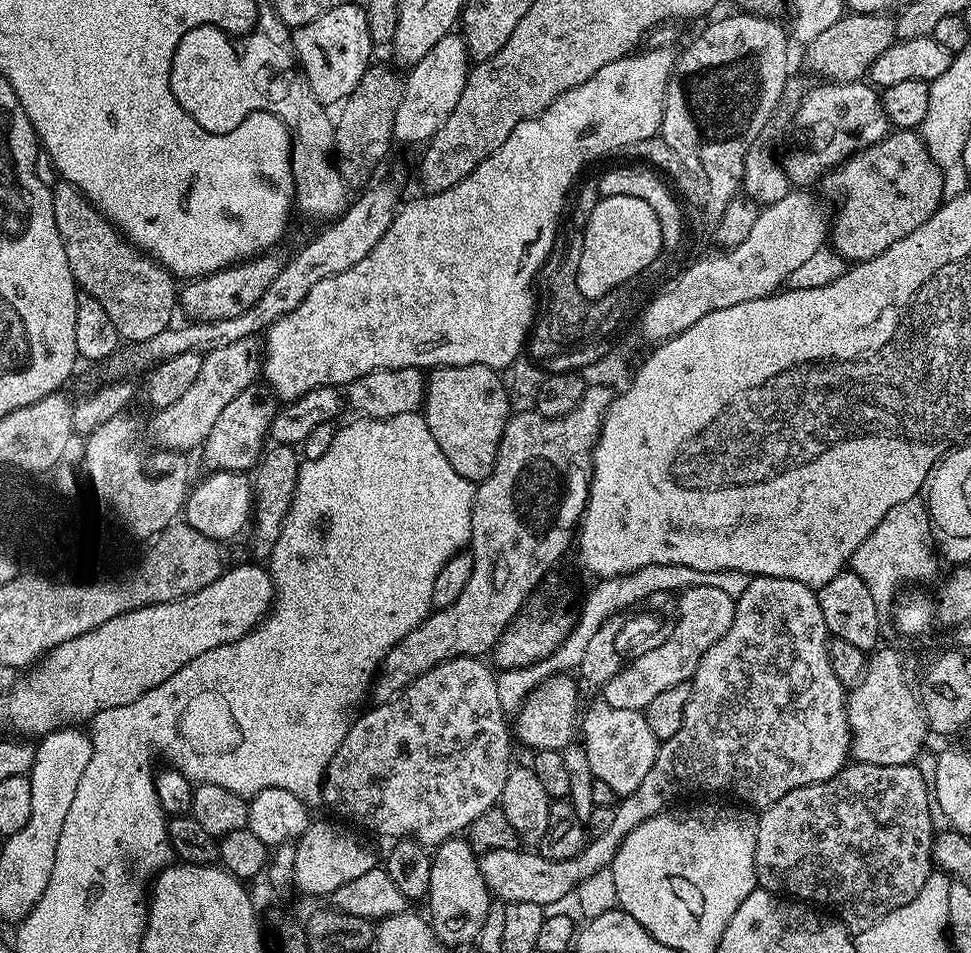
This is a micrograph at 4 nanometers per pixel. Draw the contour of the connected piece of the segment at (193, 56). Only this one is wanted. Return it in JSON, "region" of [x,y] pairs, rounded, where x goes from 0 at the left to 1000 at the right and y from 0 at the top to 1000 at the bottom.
{"region":[[[279,7],[267,9],[264,27],[254,36],[239,37],[215,25],[205,25],[183,44],[183,52],[179,52],[179,61],[175,69],[175,94],[187,111],[187,115],[196,123],[199,130],[207,139],[216,141],[233,141],[244,129],[245,124],[260,118],[277,118],[287,122],[297,133],[301,144],[301,185],[305,189],[304,217],[309,218],[317,227],[330,233],[342,233],[353,227],[360,213],[360,198],[352,187],[350,177],[346,175],[344,161],[346,158],[346,131],[343,123],[338,123],[339,114],[319,94],[316,84],[305,61],[305,50],[301,46],[302,30],[290,24]]]}

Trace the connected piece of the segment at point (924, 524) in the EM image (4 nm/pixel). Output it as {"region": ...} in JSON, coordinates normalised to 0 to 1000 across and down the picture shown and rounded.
{"region":[[[944,523],[925,527],[912,538],[912,544],[880,577],[875,589],[875,598],[892,611],[892,619],[896,619],[896,627],[900,627],[902,639],[907,648],[920,645],[921,635],[928,624],[929,618],[938,609],[956,609],[964,600],[966,576],[960,559],[960,545],[956,538],[955,528]]]}

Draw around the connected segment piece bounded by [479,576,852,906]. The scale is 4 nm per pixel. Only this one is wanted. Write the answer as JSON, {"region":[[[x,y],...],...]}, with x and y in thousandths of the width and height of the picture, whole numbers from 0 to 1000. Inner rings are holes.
{"region":[[[781,604],[763,625],[757,626],[757,632],[752,661],[723,686],[717,706],[713,708],[711,737],[706,737],[706,753],[702,753],[698,770],[681,780],[674,804],[669,804],[657,829],[633,845],[630,861],[623,867],[622,873],[615,875],[614,881],[607,880],[591,900],[582,902],[567,902],[552,892],[536,894],[535,889],[505,892],[493,899],[496,921],[512,945],[520,950],[550,946],[567,951],[588,941],[604,921],[627,910],[645,875],[661,867],[665,858],[685,851],[700,827],[709,831],[747,831],[750,835],[759,835],[766,844],[775,844],[779,850],[786,850],[814,829],[859,816],[859,812],[874,801],[877,764],[873,761],[873,731],[871,720],[863,707],[859,707],[853,689],[855,664],[851,648],[847,648],[843,624],[821,609]]]}

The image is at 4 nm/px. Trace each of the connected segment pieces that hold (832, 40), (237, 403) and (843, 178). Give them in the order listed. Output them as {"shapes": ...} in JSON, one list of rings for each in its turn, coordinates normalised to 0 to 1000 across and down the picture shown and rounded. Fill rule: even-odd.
{"shapes":[[[[877,13],[869,16],[862,25],[853,28],[848,36],[842,36],[842,40],[838,40],[838,44],[830,47],[827,51],[829,69],[838,79],[844,80],[840,82],[859,88],[890,84],[897,77],[900,65],[904,65],[904,61],[908,61],[908,57],[912,57],[912,52],[923,45],[923,20],[922,16],[913,13]]],[[[265,401],[253,405],[253,409],[249,409],[249,413],[245,413],[245,418],[240,418],[234,426],[229,430],[229,434],[225,434],[225,439],[220,443],[220,448],[216,451],[216,455],[210,461],[208,467],[208,475],[210,474],[211,492],[219,495],[249,495],[254,496],[255,491],[263,492],[266,484],[273,473],[274,465],[277,461],[280,444],[286,431],[286,417],[280,407],[274,401]]],[[[943,136],[916,137],[915,142],[908,144],[907,147],[904,148],[903,151],[898,151],[897,153],[895,153],[895,155],[887,155],[886,158],[873,165],[873,167],[870,168],[869,171],[866,172],[864,176],[859,176],[857,177],[856,180],[852,182],[852,184],[848,186],[847,194],[848,193],[851,200],[858,201],[858,204],[861,206],[869,206],[869,211],[866,212],[865,219],[862,220],[861,227],[859,222],[859,230],[856,232],[856,235],[855,235],[855,256],[856,256],[856,259],[859,261],[859,263],[863,265],[864,269],[868,269],[870,274],[873,274],[873,275],[885,275],[887,273],[895,273],[896,271],[900,271],[904,267],[908,267],[908,262],[912,262],[917,258],[921,258],[921,254],[925,254],[925,250],[933,250],[933,246],[941,246],[941,241],[945,241],[945,237],[950,237],[950,233],[954,233],[959,227],[961,227],[962,224],[964,224],[964,221],[967,220],[968,215],[971,214],[973,211],[972,196],[970,195],[970,178],[966,174],[966,170],[962,170],[962,166],[958,164],[958,157],[954,157],[954,153],[952,152],[952,147],[950,144],[947,144],[946,137],[943,137]]]]}

